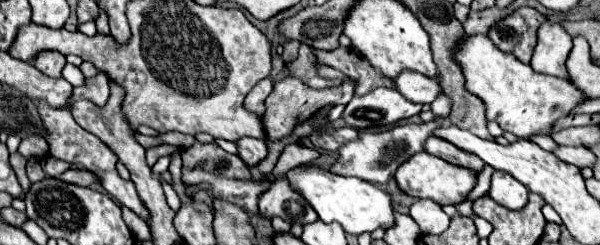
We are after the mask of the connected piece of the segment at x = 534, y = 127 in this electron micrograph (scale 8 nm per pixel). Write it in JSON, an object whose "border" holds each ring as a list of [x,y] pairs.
{"border":[[[485,34],[463,36],[451,58],[465,74],[465,90],[485,102],[487,118],[495,120],[505,132],[513,132],[519,138],[549,134],[553,122],[567,116],[583,100],[581,90],[577,90],[569,80],[535,72],[513,54],[501,52]]]}

